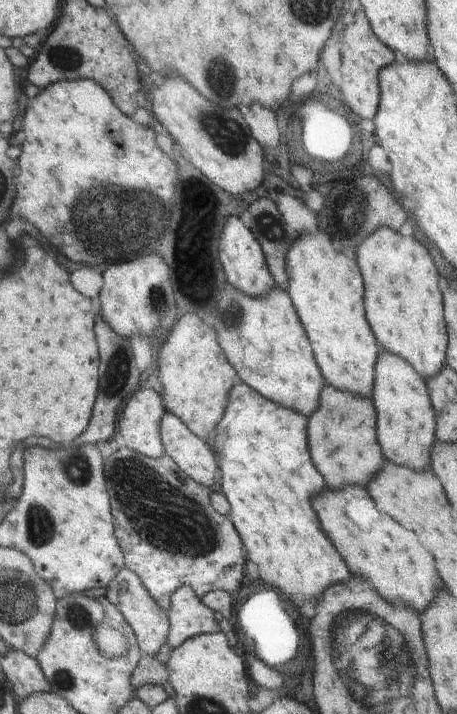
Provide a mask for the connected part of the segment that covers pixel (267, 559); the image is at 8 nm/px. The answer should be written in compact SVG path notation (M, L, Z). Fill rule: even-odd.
M242 382L230 390L229 402L230 410L226 410L226 418L222 418L222 426L226 428L222 432L222 426L218 425L218 436L215 436L214 443L221 461L222 490L232 506L230 514L234 514L234 526L242 530L242 538L246 538L246 554L250 554L250 560L256 562L260 578L264 582L276 586L296 604L302 604L306 600L314 602L326 586L348 580L350 570L330 538L320 528L318 516L310 504L310 498L324 490L324 478L312 464L308 452L306 416L296 410L278 406L278 403ZM290 590L304 592L296 592L294 596L290 596Z

